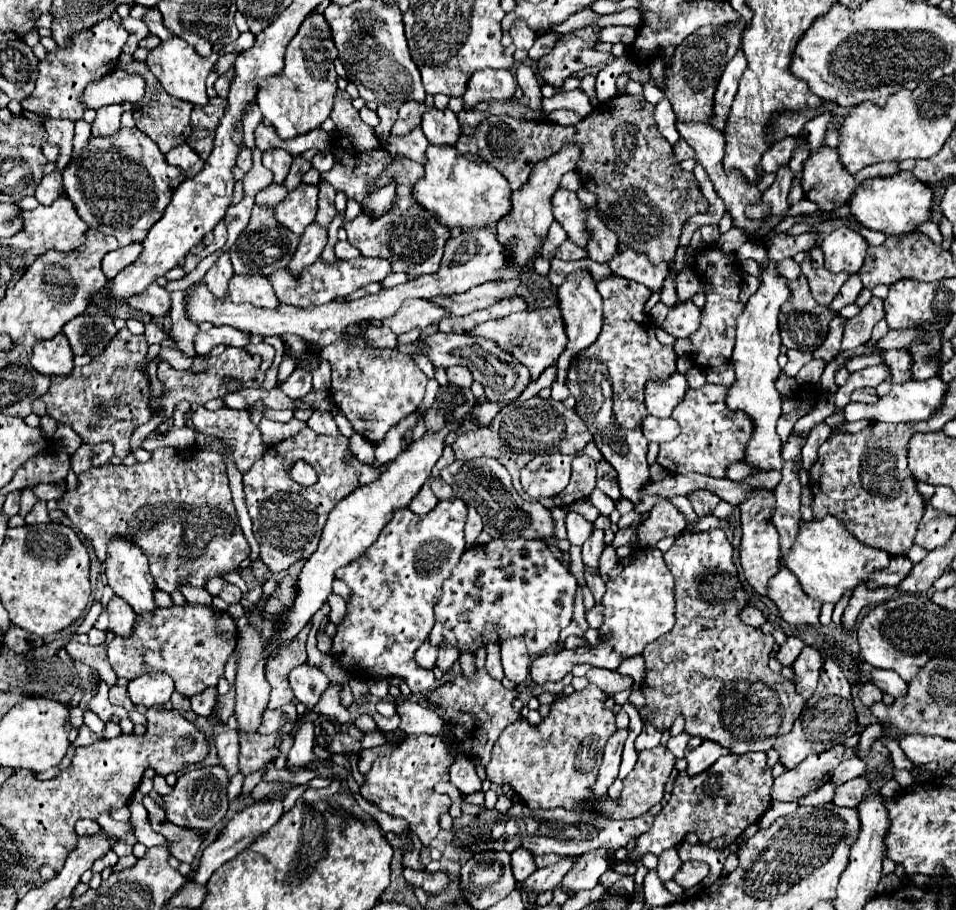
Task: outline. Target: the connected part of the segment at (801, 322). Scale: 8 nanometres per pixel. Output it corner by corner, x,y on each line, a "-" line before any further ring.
799,275
799,279
791,281
789,287
791,287
791,297
781,307
781,315
779,315
781,317
779,323
781,323
783,345
787,349
797,349
797,351
803,351
803,353
813,353
823,343
823,339
827,339
829,321
835,317
835,313
829,307
823,307
823,305
815,303
815,299
811,295
811,289
807,287
807,279
803,279
803,275

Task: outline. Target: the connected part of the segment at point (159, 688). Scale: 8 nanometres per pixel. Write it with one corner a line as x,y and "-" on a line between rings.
145,673
129,681
127,691
137,705
165,705
173,695
173,679
167,673

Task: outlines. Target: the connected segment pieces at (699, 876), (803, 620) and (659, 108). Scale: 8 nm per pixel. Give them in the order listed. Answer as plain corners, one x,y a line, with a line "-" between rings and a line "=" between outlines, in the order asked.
687,861
681,865
679,873
675,875
675,881
683,887
683,889
691,889
695,885
699,885
705,877
709,875
709,865
703,861
=
785,567
771,577
767,595
779,607
781,617
791,625
817,625
821,603
813,601
801,587
795,575
=
661,99
657,105
655,105
655,123
657,123
657,129
659,133
671,143
675,145
681,135
677,131
677,115
669,103
669,99

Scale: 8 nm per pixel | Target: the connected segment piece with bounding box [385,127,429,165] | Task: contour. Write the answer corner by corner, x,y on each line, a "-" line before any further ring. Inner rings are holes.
421,127
413,129
409,135
403,135
403,137
387,137
385,139
385,149
389,149
391,153
397,151
401,155
405,155
407,159
413,159
417,163
425,163
425,151
427,151
429,143
427,143
427,137
423,135

